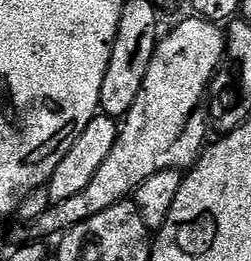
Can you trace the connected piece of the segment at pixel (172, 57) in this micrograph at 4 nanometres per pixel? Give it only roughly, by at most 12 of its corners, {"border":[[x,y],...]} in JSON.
{"border":[[184,19],[82,193],[27,224],[47,240],[187,172],[209,142],[224,32]]}

